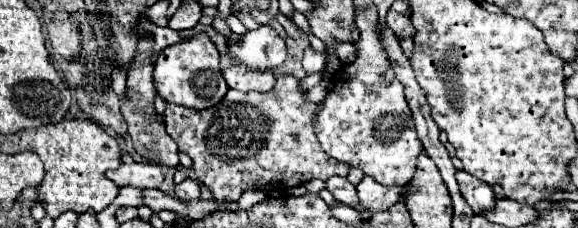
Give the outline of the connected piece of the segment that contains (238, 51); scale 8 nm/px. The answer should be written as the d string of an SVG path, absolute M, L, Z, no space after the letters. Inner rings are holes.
M261 25L243 37L233 33L229 37L229 53L243 61L249 69L259 71L279 67L287 57L285 41L271 25Z

